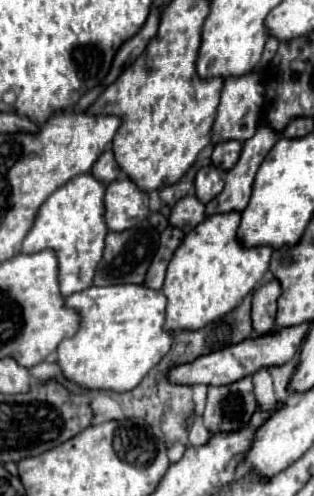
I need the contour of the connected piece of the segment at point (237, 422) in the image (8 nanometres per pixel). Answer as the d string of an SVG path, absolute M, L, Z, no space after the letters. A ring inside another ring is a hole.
M243 378L231 386L209 386L203 424L209 434L237 432L247 426L257 410L251 378Z

